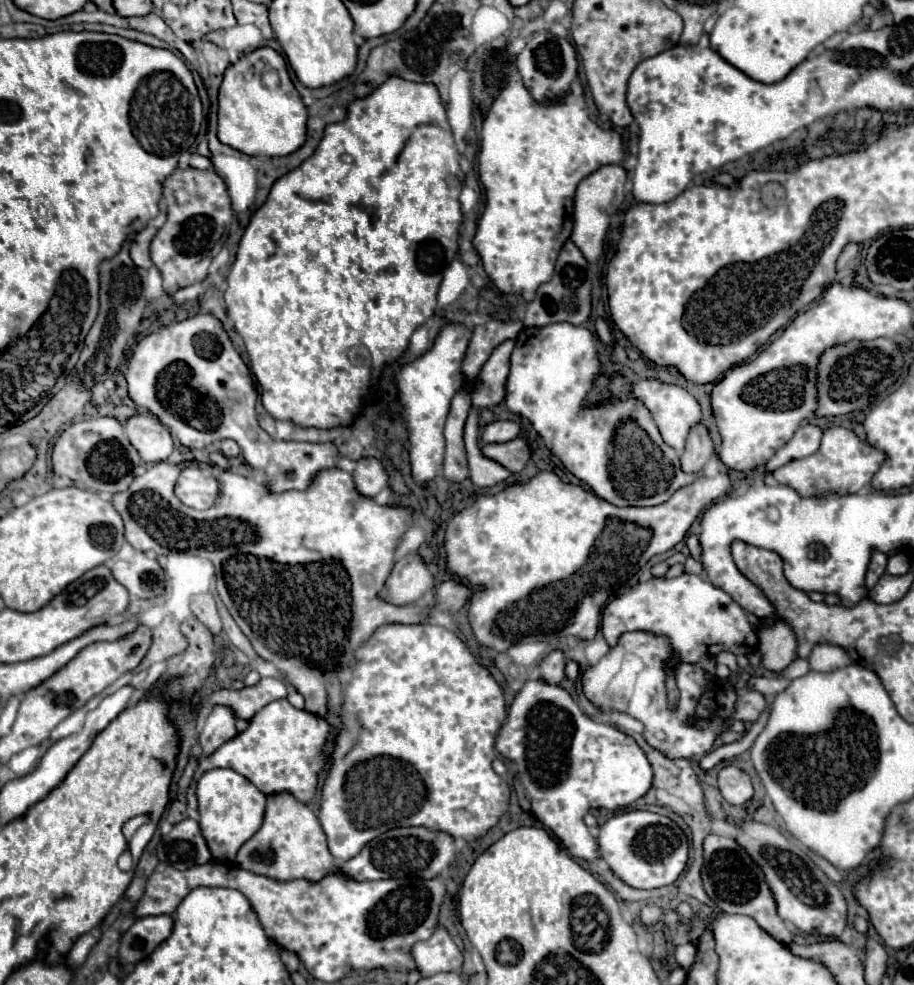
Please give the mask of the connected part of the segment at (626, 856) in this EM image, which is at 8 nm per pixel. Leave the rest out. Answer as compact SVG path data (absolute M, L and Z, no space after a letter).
M632 810L612 816L598 828L598 850L600 858L610 866L616 878L632 888L662 888L674 884L688 862L688 840L678 824L670 818Z

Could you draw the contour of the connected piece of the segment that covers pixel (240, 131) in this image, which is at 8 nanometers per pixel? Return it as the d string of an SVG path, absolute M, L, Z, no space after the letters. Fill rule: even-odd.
M258 48L228 66L218 94L218 140L248 156L288 156L306 140L306 106L294 88L284 58L274 48Z

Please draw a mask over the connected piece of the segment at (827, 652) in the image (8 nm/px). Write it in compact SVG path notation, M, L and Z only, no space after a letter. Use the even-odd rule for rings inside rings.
M818 644L818 646L814 646L808 662L810 662L810 668L812 670L832 672L832 670L838 670L838 668L848 666L852 660L848 658L848 654L840 646Z

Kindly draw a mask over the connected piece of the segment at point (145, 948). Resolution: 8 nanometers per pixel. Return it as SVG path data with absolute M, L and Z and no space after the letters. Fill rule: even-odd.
M148 916L138 918L128 932L122 934L118 960L122 964L138 964L152 954L152 950L164 942L172 932L170 916Z

